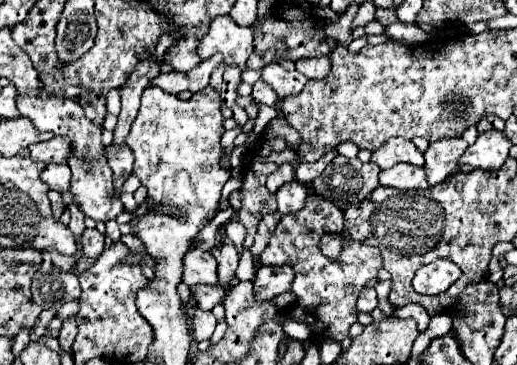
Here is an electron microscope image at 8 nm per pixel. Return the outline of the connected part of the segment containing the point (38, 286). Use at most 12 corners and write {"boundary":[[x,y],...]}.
{"boundary":[[44,257],[32,279],[32,301],[58,311],[80,299],[74,273]]}

